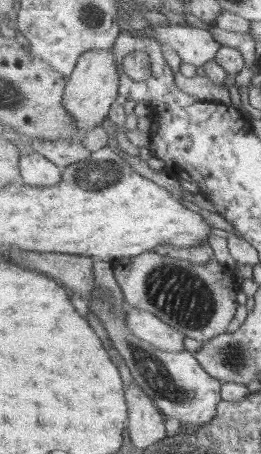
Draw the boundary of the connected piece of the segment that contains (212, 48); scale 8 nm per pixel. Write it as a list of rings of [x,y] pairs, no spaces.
[[[191,25],[169,27],[154,26],[151,36],[141,35],[141,38],[157,40],[163,48],[169,47],[178,53],[181,61],[195,67],[203,67],[209,60],[216,59],[221,45],[213,39],[209,30],[195,29]]]

